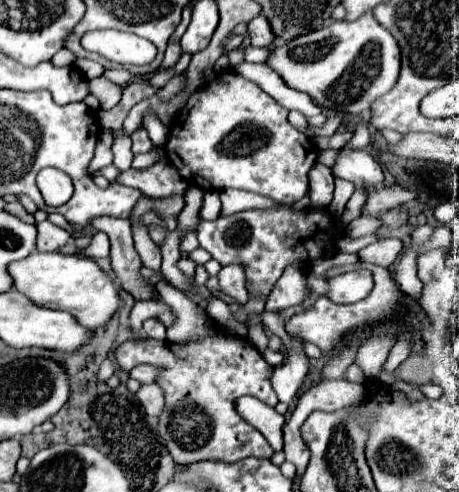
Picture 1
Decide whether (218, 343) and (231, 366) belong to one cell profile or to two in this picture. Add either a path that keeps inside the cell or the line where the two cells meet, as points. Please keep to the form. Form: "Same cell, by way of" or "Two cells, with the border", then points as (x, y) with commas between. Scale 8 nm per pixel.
Same cell, by way of (228, 355)

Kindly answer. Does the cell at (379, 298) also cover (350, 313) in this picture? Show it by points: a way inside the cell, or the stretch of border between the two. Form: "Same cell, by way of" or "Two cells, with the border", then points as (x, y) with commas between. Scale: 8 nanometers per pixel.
Same cell, by way of (353, 320)

